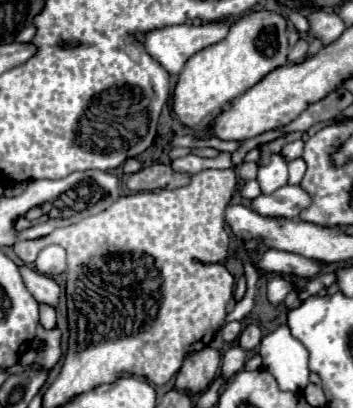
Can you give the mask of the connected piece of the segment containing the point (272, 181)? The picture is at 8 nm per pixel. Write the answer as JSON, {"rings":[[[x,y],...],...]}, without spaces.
{"rings":[[[280,152],[270,154],[268,164],[258,166],[258,176],[256,182],[260,184],[260,190],[264,194],[272,194],[278,188],[282,188],[288,182],[288,168],[286,168],[286,158]]]}

